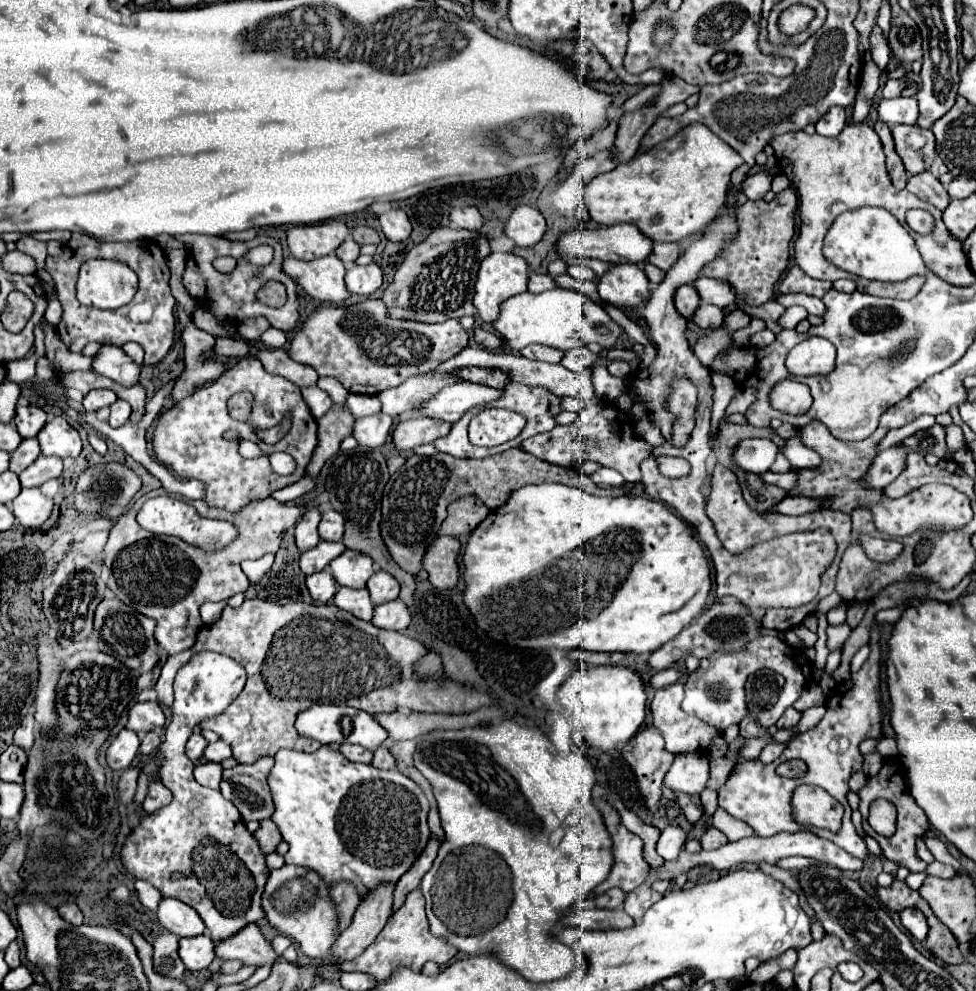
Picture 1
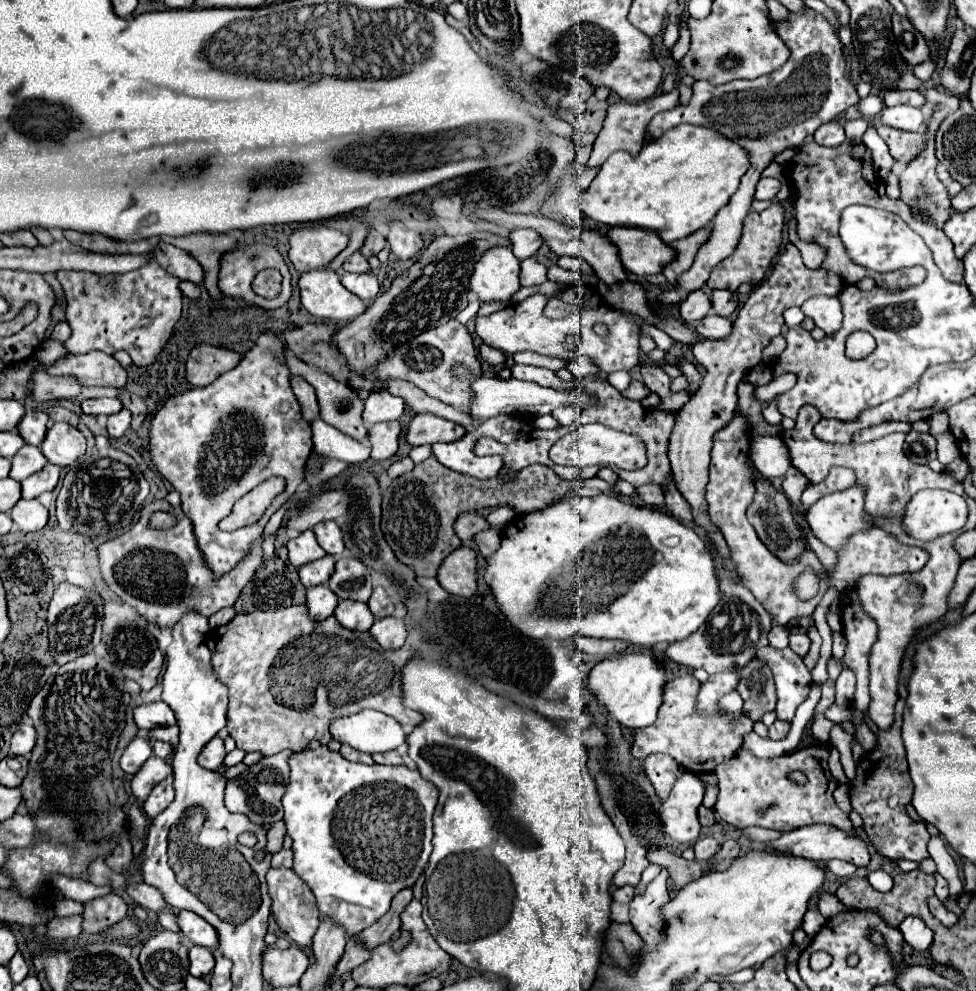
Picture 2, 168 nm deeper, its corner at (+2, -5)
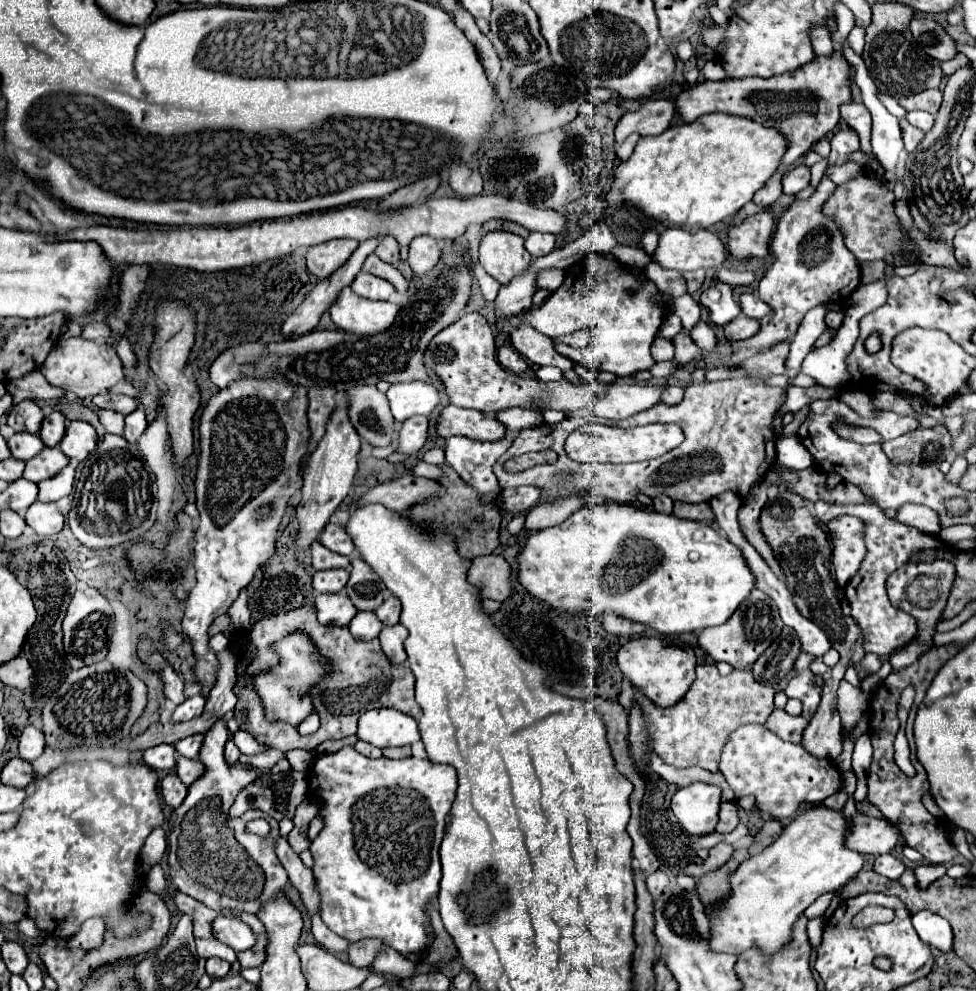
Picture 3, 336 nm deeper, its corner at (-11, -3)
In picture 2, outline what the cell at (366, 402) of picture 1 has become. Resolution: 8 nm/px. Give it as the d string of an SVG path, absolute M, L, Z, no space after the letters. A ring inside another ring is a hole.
M376 390L364 402L362 420L366 428L370 428L370 424L376 424L376 422L398 420L404 414L404 410L406 410L406 404L402 398L392 396L386 390Z

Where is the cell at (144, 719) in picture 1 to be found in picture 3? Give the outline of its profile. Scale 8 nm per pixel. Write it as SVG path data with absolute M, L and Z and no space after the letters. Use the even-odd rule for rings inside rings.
M193 696L193 698L187 698L183 704L179 704L173 712L173 722L187 722L187 720L193 720L197 716L201 716L205 708L205 696Z

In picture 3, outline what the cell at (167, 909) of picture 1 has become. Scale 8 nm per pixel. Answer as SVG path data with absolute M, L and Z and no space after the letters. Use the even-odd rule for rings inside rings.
M217 916L213 922L213 930L215 930L215 938L219 942L231 946L235 952L249 950L257 942L257 936L251 930L251 926L237 920L237 918Z

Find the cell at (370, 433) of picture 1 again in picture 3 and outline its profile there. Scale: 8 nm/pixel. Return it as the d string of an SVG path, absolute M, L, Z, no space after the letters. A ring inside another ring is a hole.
M415 416L415 418L405 420L399 430L397 452L417 454L427 442L427 432L429 432L429 418L427 416Z

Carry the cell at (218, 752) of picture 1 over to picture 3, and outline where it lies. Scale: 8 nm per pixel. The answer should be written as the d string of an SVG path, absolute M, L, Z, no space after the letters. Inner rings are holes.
M271 748L271 750L267 750L267 752L263 752L263 754L257 754L257 756L243 756L243 754L241 754L241 758L245 760L245 762L241 762L241 764L251 764L251 766L255 766L255 768L269 770L269 768L273 768L281 758L285 758L285 754L283 754L281 750Z

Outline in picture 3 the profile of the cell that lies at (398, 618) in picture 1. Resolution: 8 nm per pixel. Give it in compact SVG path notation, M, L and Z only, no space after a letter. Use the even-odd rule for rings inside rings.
M399 624L399 626L385 626L379 634L381 640L381 648L385 652L385 656L391 660L391 664L403 664L407 660L407 654L403 650L403 642L407 638L407 630Z

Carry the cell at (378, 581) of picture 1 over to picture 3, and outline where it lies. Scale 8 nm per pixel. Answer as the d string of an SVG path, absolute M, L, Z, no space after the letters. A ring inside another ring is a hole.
M389 596L377 610L375 610L377 618L385 624L385 626L395 626L399 624L399 616L401 616L401 602L395 596Z

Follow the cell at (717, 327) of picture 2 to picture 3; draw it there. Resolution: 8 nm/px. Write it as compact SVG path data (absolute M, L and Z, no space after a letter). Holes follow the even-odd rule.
M741 314L739 318L735 318L735 322L729 322L725 326L725 338L731 342L747 340L747 338L755 336L757 332L759 332L759 322L753 318L747 318L745 314Z

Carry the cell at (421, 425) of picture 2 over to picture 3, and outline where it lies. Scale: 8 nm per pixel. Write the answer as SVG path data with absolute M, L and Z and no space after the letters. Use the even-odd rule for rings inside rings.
M449 404L437 420L437 434L441 438L459 434L473 440L497 442L499 438L507 436L507 428L497 418L487 416L479 410L467 410L467 408L457 408Z

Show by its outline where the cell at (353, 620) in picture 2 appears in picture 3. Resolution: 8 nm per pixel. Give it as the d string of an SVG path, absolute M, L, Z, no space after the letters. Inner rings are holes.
M357 612L357 616L349 622L349 630L357 640L373 640L379 636L383 624L375 616L375 612Z

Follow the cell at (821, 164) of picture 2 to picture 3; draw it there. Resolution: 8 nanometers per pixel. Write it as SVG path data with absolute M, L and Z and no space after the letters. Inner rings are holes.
M867 174L837 186L831 200L825 204L825 214L831 214L835 218L835 222L839 222L841 230L845 232L847 248L857 256L859 262L885 260L893 252L901 252L901 250L907 250L907 252L921 250L921 260L925 264L951 266L951 268L959 270L955 266L953 248L943 246L943 242L939 242L939 240L927 238L927 234L923 234L917 228L913 228L911 232L905 232L899 226L899 220L893 212L893 194L885 188L885 184L879 184L877 180L873 180Z

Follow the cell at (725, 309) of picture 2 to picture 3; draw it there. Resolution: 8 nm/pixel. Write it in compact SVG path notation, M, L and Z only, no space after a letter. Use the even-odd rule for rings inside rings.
M751 292L741 296L741 306L743 306L743 314L747 314L749 318L757 318L757 320L771 312L771 306Z

